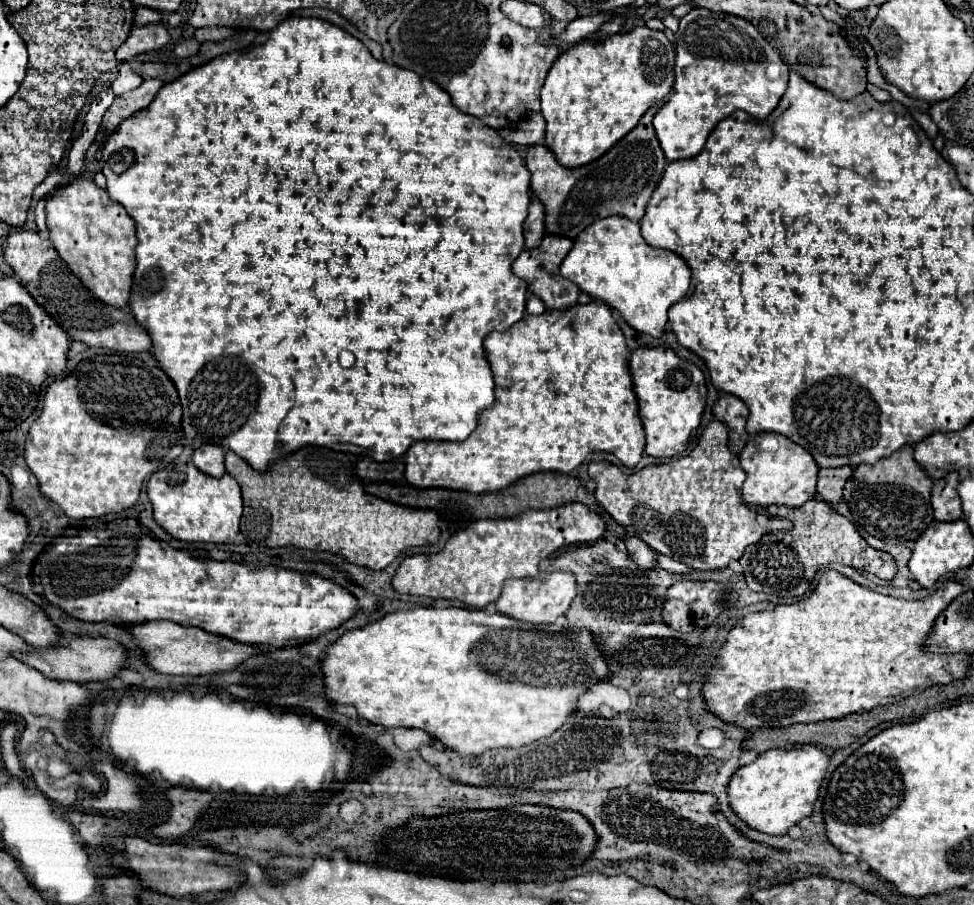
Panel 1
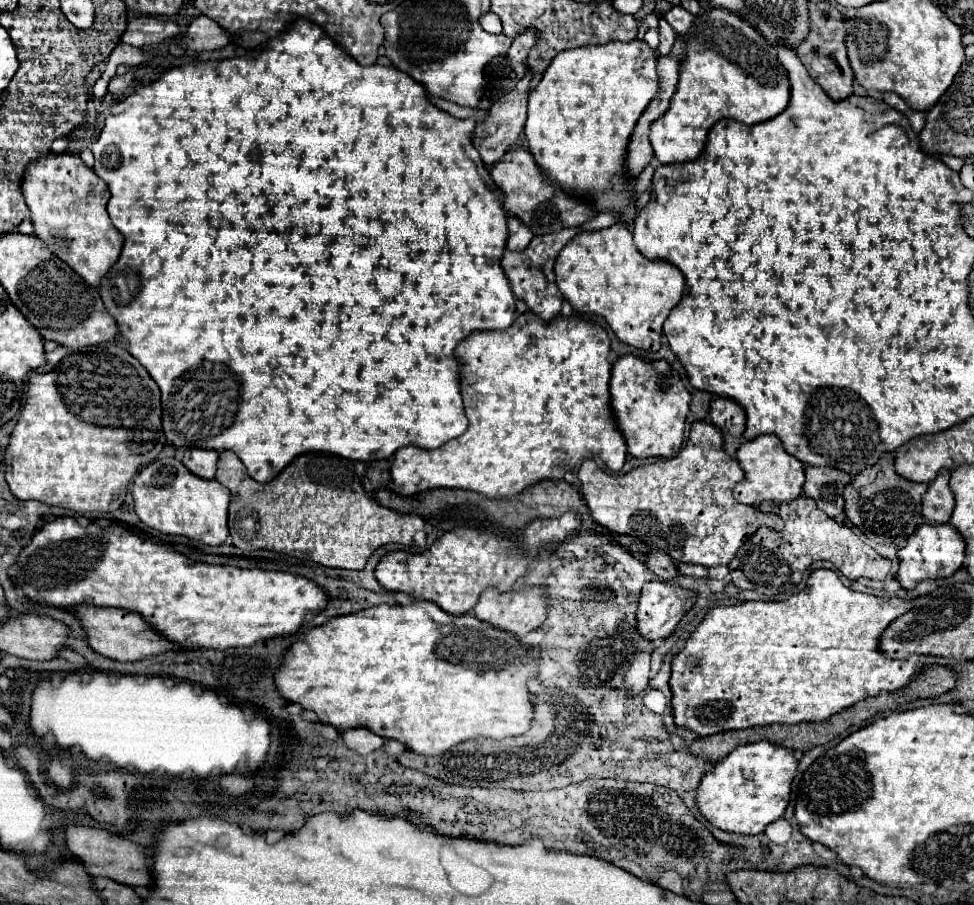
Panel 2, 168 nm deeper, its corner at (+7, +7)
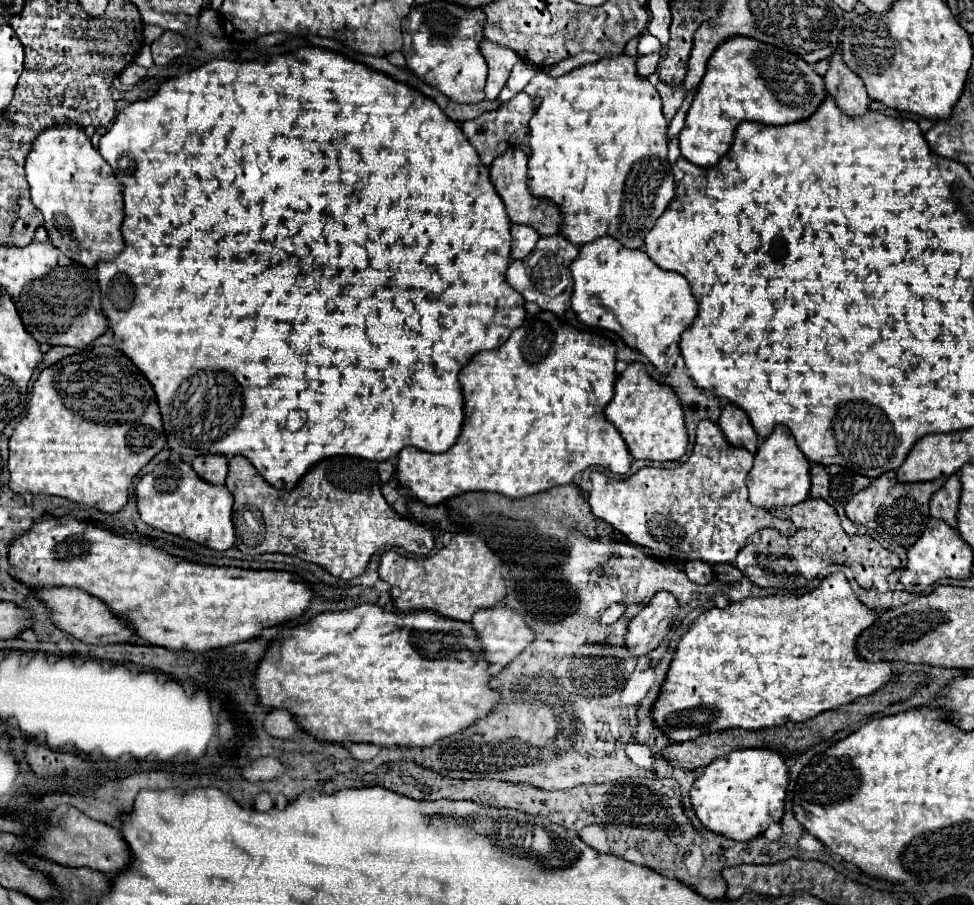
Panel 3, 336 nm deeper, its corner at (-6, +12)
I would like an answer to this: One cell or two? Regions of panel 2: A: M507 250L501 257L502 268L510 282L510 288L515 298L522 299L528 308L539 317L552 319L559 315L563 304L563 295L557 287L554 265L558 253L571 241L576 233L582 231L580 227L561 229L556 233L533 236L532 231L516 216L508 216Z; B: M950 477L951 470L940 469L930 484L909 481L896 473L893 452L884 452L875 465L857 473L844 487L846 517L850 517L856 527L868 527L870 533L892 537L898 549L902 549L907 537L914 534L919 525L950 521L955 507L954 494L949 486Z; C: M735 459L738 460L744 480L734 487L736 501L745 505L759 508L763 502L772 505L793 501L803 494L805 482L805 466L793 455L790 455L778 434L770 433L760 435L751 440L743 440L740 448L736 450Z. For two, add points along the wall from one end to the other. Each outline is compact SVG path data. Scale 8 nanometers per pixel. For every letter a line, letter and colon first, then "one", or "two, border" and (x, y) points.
A: two, border (533, 236), (521, 250), (507, 250)
B: two, border (928, 484), (920, 505), (920, 512), (927, 521)
C: one

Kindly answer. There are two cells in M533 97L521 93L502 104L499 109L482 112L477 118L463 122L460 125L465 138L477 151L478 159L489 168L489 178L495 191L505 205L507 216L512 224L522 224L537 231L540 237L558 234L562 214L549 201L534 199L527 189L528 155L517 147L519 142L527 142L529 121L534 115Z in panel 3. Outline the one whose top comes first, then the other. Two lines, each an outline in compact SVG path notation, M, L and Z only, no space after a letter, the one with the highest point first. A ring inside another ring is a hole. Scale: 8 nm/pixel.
M522 91L508 102L503 103L499 109L482 112L477 118L467 120L460 125L465 138L472 144L474 151L477 151L478 159L481 159L483 165L490 167L493 160L501 153L509 148L517 147L519 142L527 142L529 121L535 112L532 102L533 97Z
M518 147L509 148L493 160L488 168L488 175L491 184L495 187L503 205L505 205L507 216L512 224L522 224L530 227L530 229L537 231L540 237L553 236L558 234L562 214L549 201L534 199L534 196L530 195L526 184L528 160L528 155L522 149Z

